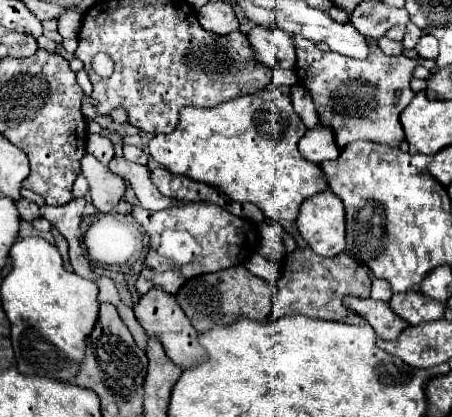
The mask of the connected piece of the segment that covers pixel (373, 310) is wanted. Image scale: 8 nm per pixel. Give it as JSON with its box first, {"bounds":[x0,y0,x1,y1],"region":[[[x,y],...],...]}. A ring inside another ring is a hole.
{"bounds":[343,296,407,340],"region":[[[345,296],[343,304],[353,312],[357,312],[359,316],[363,316],[373,326],[377,336],[383,340],[395,340],[395,336],[399,336],[399,332],[407,328],[407,320],[391,312],[391,306],[387,302],[373,300],[373,298],[363,300],[355,296]]]}

